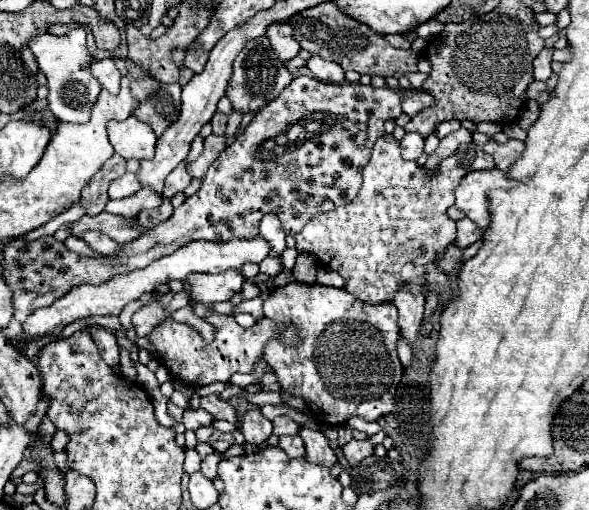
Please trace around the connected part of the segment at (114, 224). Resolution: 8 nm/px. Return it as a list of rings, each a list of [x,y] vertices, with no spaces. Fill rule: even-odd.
[[[103,212],[103,216],[83,216],[79,222],[73,222],[73,236],[81,236],[87,230],[99,230],[107,236],[111,236],[115,242],[125,244],[125,242],[133,242],[141,236],[139,228],[135,224],[131,224],[127,218],[117,216],[117,214],[107,214]]]

